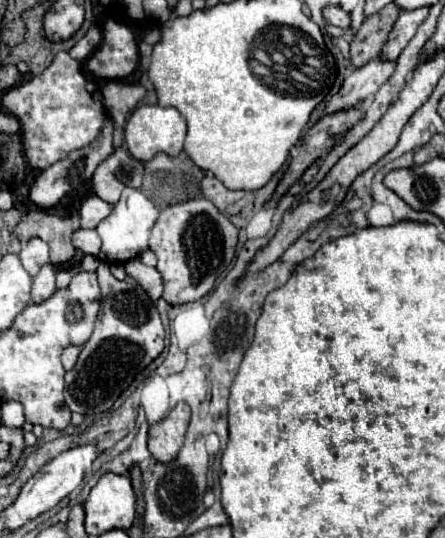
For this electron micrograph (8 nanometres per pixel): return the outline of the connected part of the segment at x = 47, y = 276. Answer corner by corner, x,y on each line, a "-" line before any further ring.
46,263
38,275
34,277
34,283
32,283
32,301
38,303
38,301
44,301
46,297
50,297
50,293
54,293
56,289
56,281
54,281
54,265
52,263

